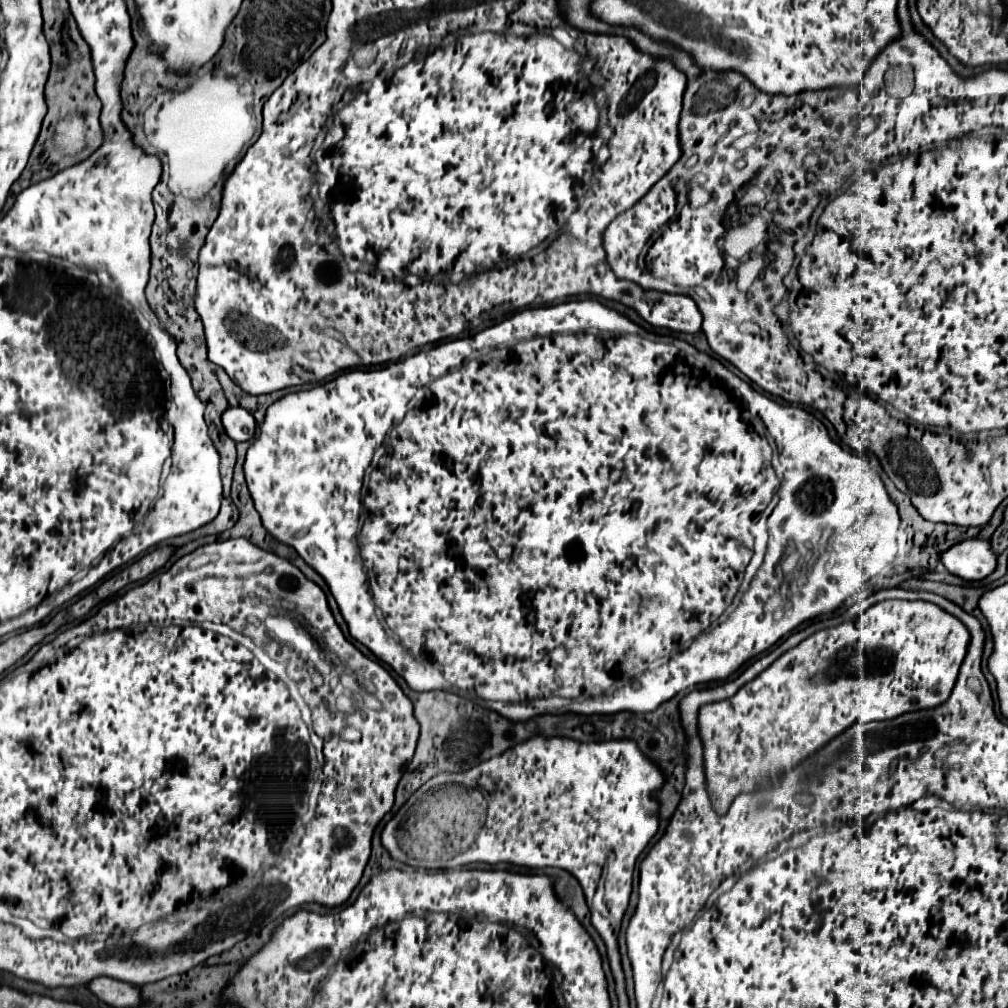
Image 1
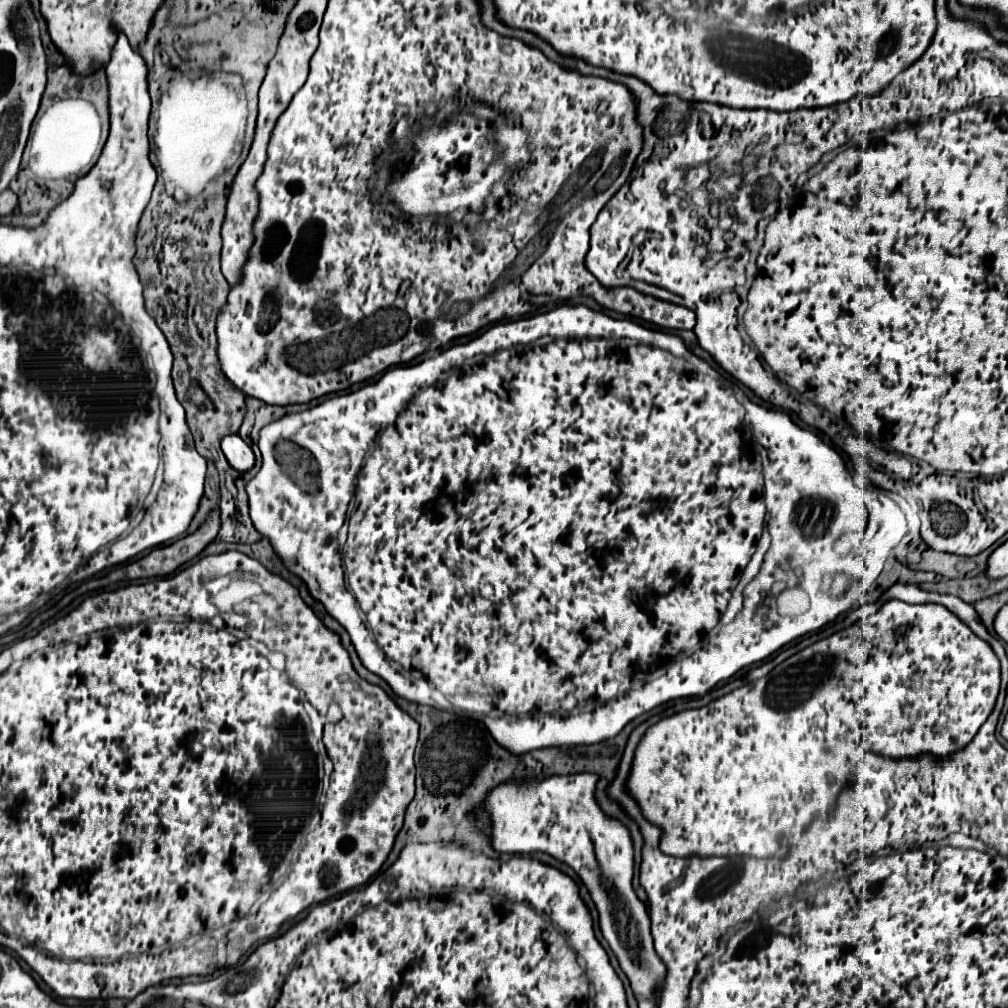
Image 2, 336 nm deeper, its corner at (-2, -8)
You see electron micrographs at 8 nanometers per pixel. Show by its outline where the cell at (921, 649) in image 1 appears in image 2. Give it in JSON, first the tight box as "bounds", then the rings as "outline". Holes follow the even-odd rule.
{"bounds":[625,599,1001,859],"outline":[[[891,599],[889,603],[883,603],[875,615],[869,615],[869,617],[853,623],[851,627],[837,631],[835,635],[805,647],[803,651],[785,659],[769,675],[757,679],[755,683],[739,687],[739,689],[731,691],[729,695],[723,695],[701,709],[681,711],[677,715],[661,719],[653,727],[649,727],[635,749],[631,773],[629,773],[625,787],[627,787],[629,797],[633,797],[637,801],[637,805],[641,807],[643,817],[663,831],[659,849],[665,855],[673,855],[673,857],[749,855],[749,857],[757,857],[757,859],[784,858],[789,847],[780,844],[781,837],[800,835],[805,827],[814,820],[813,817],[817,813],[815,803],[813,803],[813,799],[817,797],[817,779],[825,779],[825,775],[821,775],[821,771],[817,771],[817,763],[825,763],[825,767],[833,775],[831,787],[837,787],[837,771],[835,771],[837,769],[835,759],[837,758],[838,761],[839,758],[845,761],[845,777],[852,777],[848,770],[847,757],[858,757],[860,763],[867,752],[887,757],[887,759],[913,759],[923,753],[929,753],[935,759],[945,759],[945,757],[961,751],[965,745],[969,745],[971,739],[977,735],[979,727],[991,715],[997,695],[999,695],[999,683],[1001,683],[999,675],[1001,675],[1001,665],[999,665],[997,655],[989,647],[989,643],[985,643],[983,639],[973,635],[973,631],[969,631],[969,627],[965,627],[965,623],[961,623],[961,619],[957,619],[957,615],[953,615],[947,607],[933,605],[933,603],[909,605],[905,601]]]}

